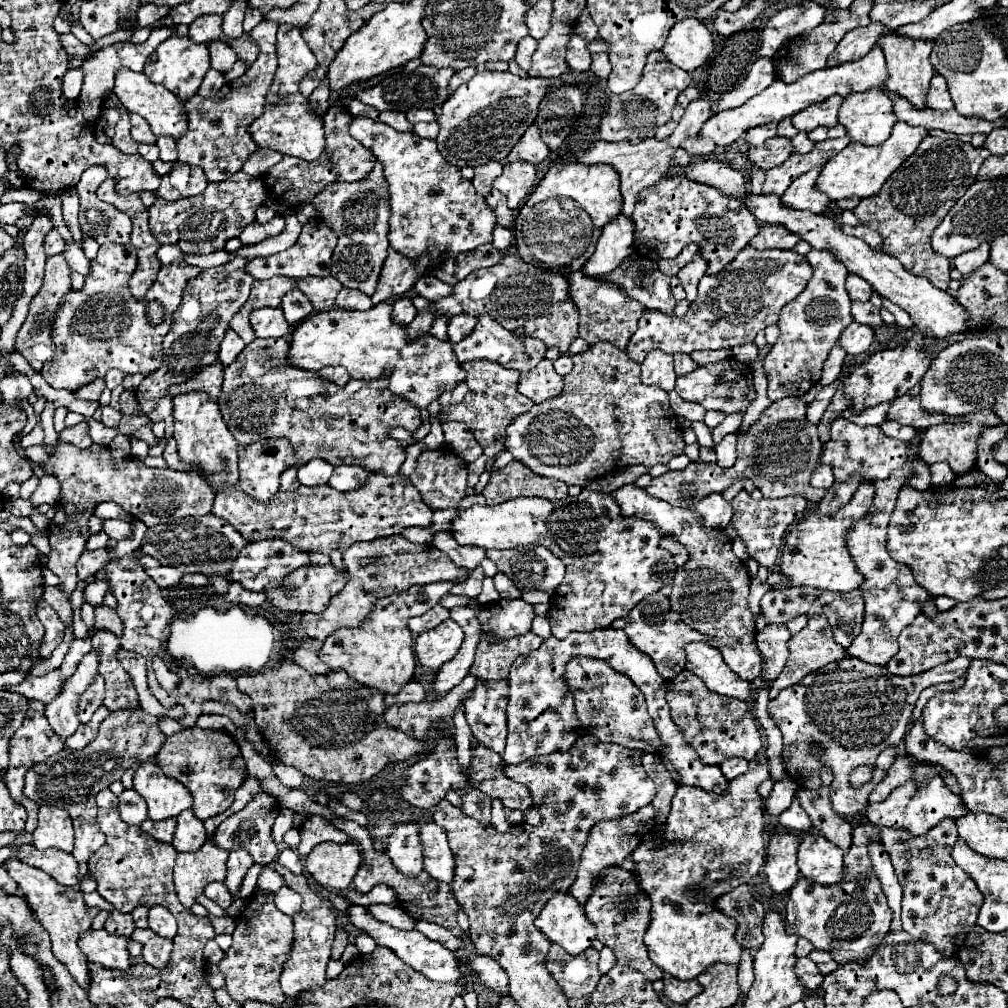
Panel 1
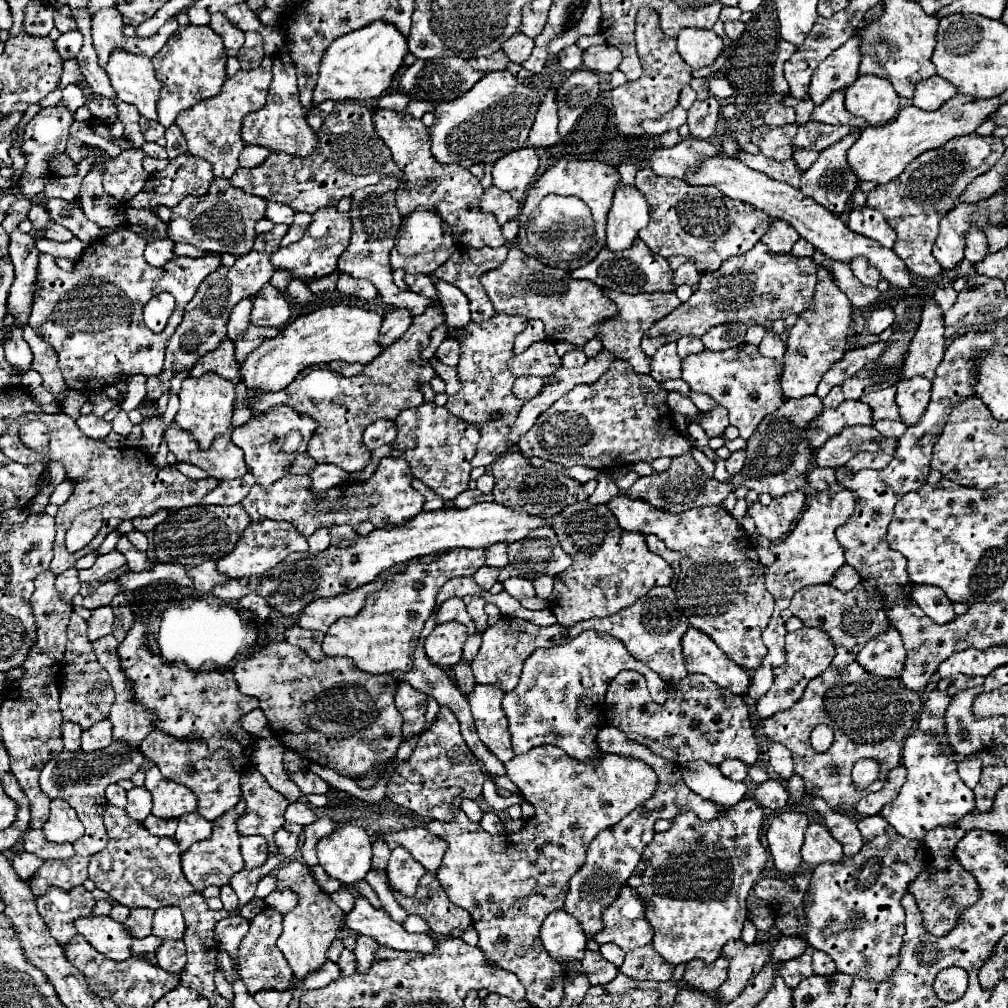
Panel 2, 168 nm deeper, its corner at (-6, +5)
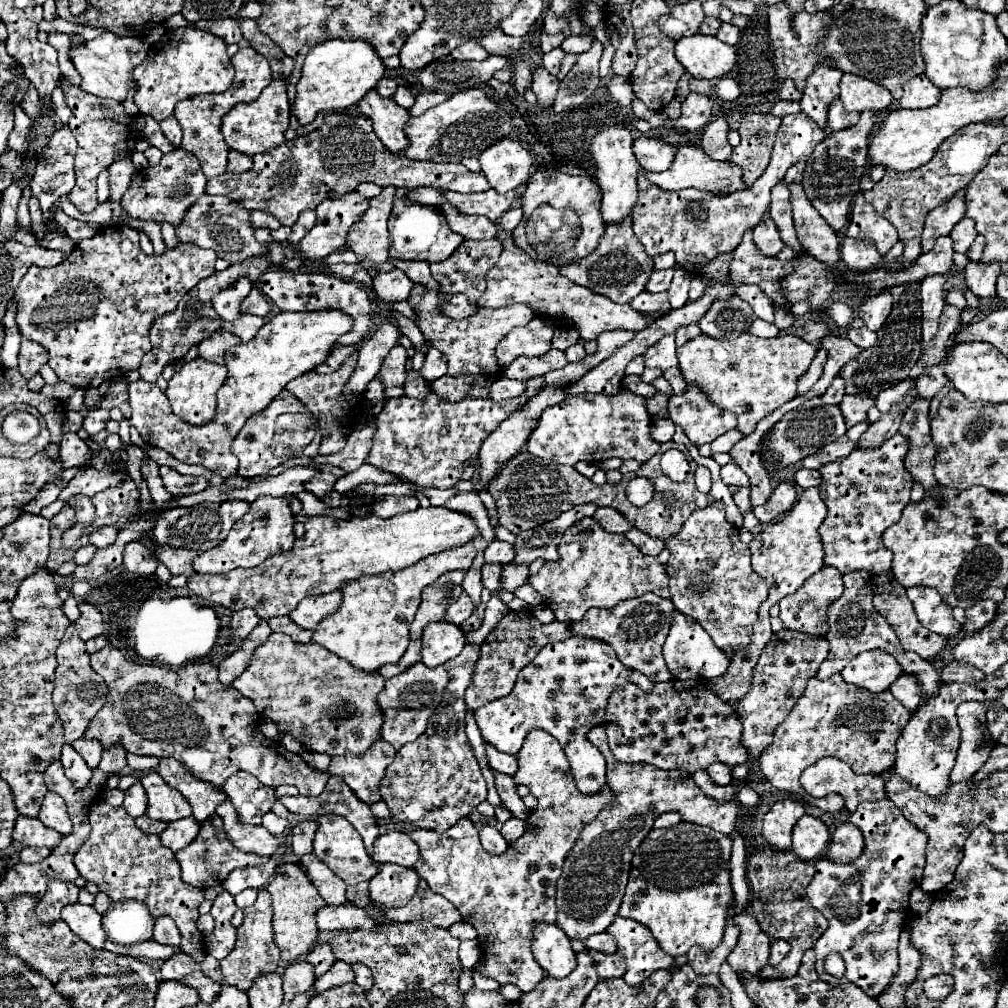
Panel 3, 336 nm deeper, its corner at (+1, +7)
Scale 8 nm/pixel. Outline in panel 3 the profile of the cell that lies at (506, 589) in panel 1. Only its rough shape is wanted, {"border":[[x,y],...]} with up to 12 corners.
{"border":[[529,582],[517,588],[513,594],[531,606],[543,604]]}

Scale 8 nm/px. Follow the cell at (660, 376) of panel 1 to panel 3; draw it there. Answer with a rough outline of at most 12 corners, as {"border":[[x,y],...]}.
{"border":[[669,334],[645,354],[647,368],[677,366],[675,336]]}

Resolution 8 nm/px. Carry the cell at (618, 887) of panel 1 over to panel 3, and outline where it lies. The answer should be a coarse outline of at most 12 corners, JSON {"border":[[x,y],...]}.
{"border":[[617,916],[609,926],[625,958],[623,980],[639,986],[655,970],[671,970],[651,930]]}

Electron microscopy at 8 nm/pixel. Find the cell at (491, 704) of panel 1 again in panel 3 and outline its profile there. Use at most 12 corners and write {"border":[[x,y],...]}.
{"border":[[485,744],[489,766],[513,776],[517,772],[515,756],[501,754]]}

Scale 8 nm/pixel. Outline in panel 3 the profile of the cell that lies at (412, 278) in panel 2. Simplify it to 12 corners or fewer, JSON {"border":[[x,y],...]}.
{"border":[[397,268],[373,278],[379,298],[407,300],[415,284]]}

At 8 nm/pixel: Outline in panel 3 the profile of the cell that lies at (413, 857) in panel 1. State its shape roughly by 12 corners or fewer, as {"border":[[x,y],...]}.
{"border":[[383,864],[369,882],[375,904],[405,906],[417,890],[413,868]]}

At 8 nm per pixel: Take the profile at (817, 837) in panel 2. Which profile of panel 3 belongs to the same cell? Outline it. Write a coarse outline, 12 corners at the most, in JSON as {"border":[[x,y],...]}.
{"border":[[805,814],[793,828],[793,852],[815,860],[829,846],[827,826]]}

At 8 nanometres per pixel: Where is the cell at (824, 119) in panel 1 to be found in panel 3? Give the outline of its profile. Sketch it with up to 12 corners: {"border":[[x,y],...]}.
{"border":[[839,98],[829,106],[827,128],[849,128],[859,114],[845,112]]}

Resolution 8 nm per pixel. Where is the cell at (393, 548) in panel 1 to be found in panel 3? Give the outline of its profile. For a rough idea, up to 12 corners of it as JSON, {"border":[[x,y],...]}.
{"border":[[341,592],[309,596],[289,614],[307,630],[341,606]]}

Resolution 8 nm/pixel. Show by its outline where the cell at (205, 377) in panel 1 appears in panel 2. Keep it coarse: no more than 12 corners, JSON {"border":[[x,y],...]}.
{"border":[[234,342],[204,354],[190,370],[190,378],[216,372],[228,380],[238,378]]}

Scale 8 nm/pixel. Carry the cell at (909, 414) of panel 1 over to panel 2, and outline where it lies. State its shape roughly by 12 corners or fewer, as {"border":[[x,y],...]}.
{"border":[[896,388],[868,392],[860,402],[872,408],[872,420],[900,420]]}

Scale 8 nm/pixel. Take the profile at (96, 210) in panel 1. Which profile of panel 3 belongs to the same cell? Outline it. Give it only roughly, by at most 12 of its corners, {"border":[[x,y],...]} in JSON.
{"border":[[71,86],[69,130],[79,142],[71,202],[93,212],[97,176],[143,138],[143,114]]}

